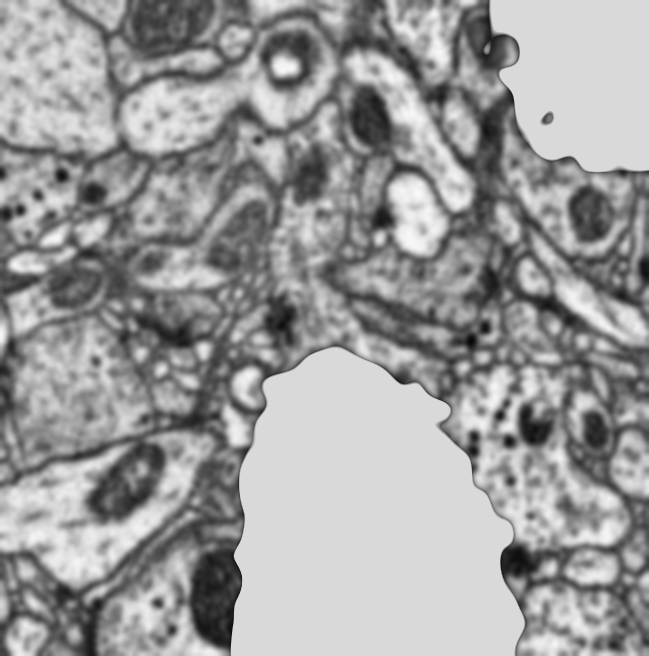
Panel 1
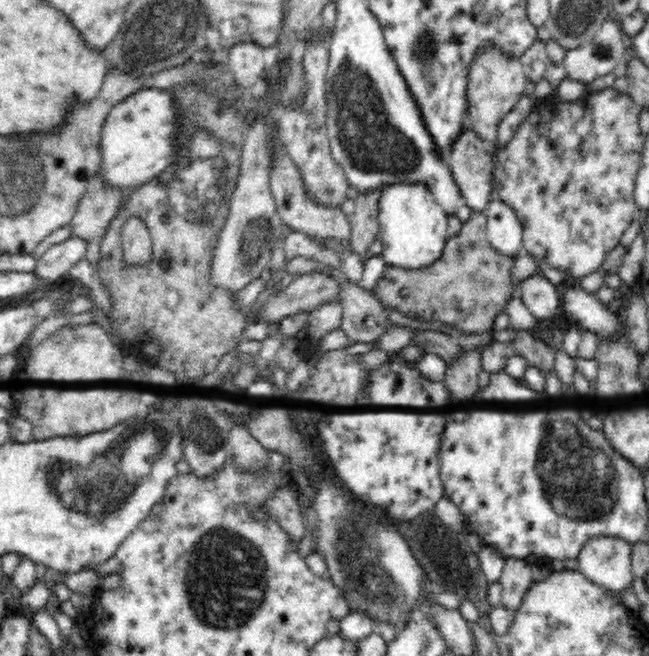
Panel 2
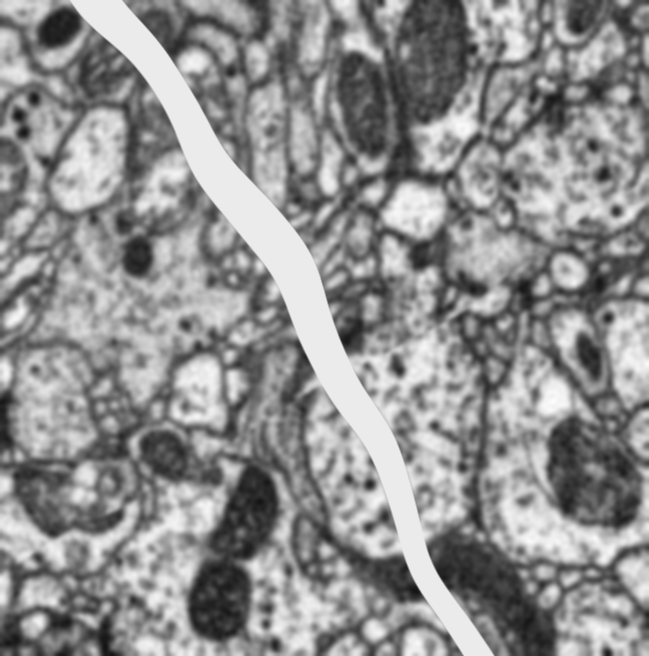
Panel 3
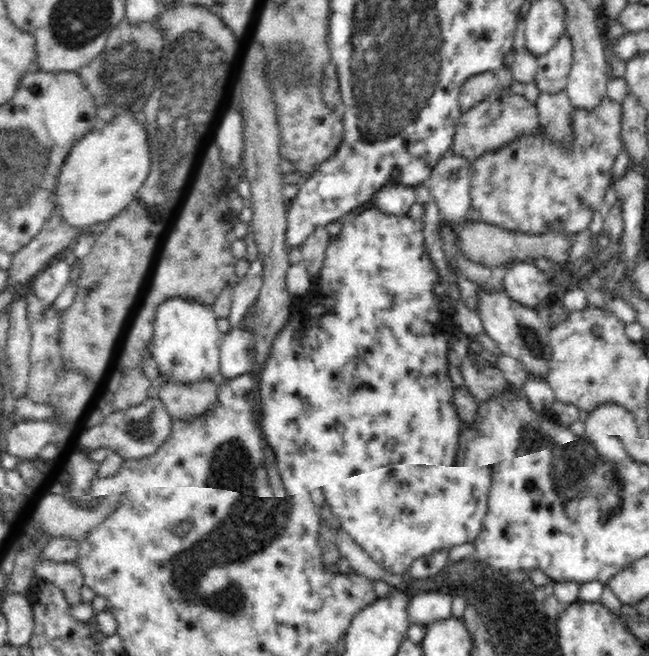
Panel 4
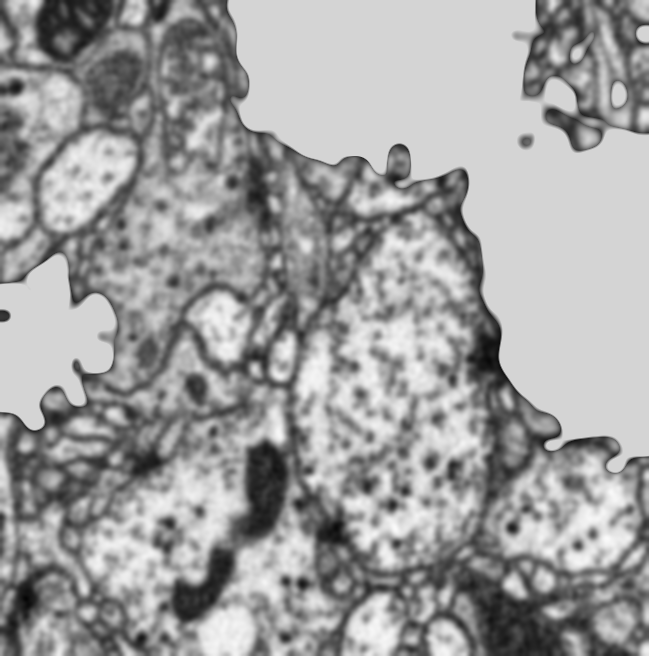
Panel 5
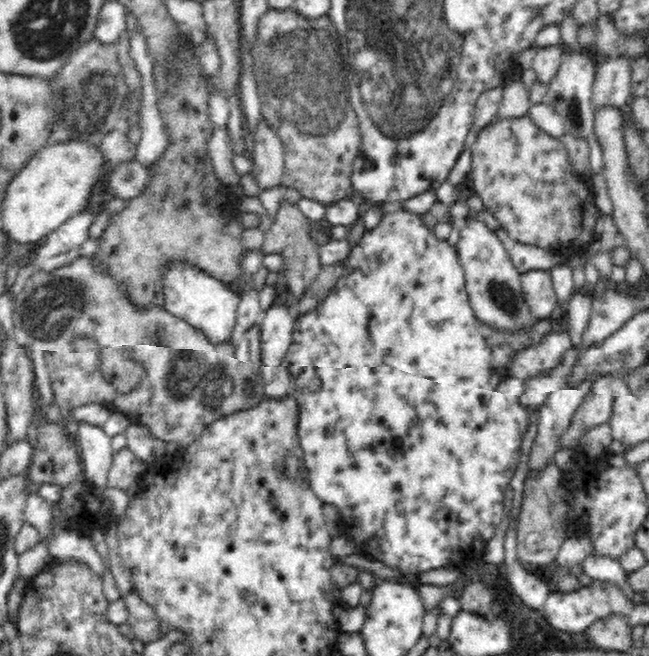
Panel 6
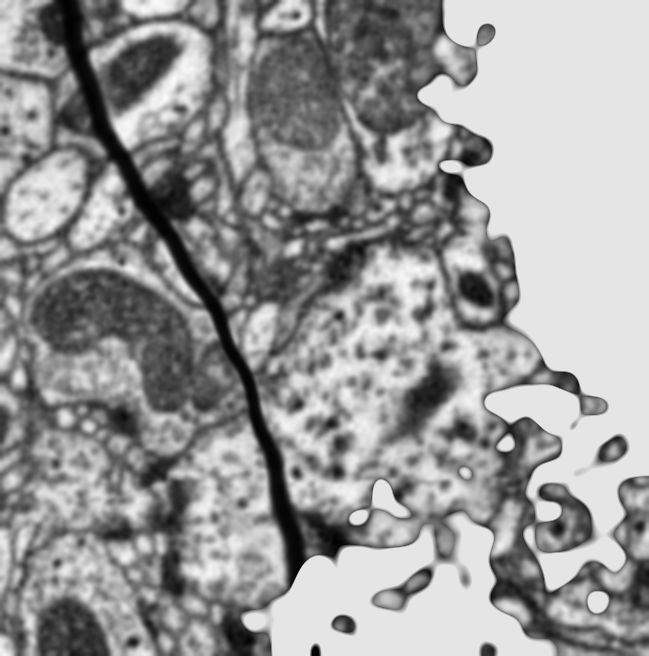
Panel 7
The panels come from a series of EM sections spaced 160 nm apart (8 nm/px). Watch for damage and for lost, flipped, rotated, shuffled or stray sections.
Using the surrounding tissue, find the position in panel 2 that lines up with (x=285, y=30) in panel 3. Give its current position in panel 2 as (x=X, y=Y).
(x=285, y=37)

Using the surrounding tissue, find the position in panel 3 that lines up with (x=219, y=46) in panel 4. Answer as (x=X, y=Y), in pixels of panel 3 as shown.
(x=216, y=37)

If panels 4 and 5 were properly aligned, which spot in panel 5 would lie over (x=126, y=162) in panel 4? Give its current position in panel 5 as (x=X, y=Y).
(x=126, y=153)

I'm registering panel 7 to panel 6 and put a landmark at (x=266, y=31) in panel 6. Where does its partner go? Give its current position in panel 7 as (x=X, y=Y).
(x=257, y=36)

